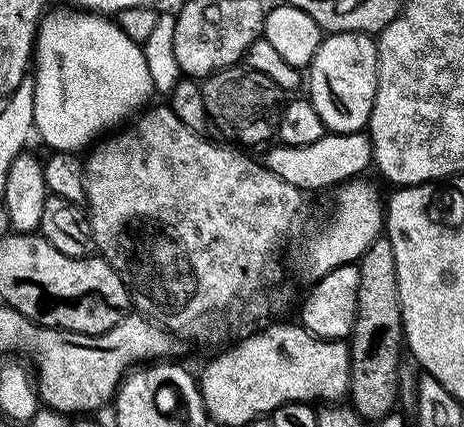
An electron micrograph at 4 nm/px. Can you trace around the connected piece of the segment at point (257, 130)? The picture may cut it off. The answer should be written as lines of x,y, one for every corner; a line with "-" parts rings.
234,67
232,69
221,69
218,73
211,74
200,82
201,94
203,95
203,107
205,114
209,116
212,128
217,128
222,133
224,140
236,143
238,146
261,145
264,141
272,142
277,137
277,128
281,122
281,111
283,108
283,90
267,75
259,75
259,71
248,67

